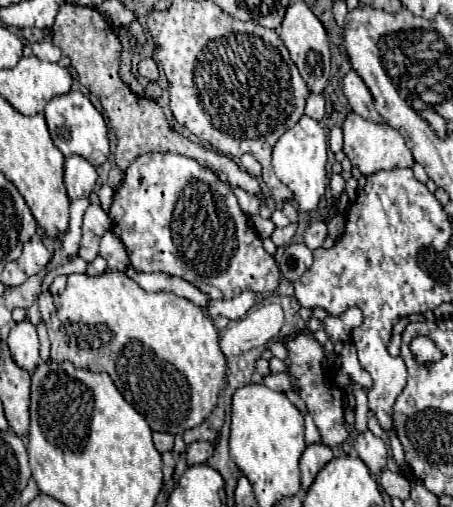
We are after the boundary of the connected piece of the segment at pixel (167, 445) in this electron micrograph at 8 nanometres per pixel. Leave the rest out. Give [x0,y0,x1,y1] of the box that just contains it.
[154,433,174,453]

